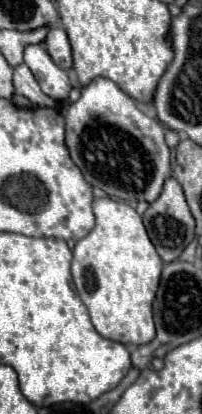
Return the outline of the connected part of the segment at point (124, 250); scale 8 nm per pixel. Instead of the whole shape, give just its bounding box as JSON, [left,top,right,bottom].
[71,196,163,344]

